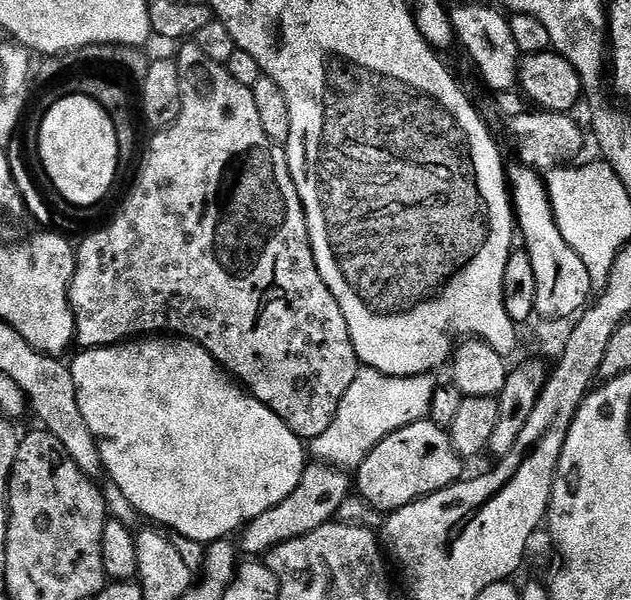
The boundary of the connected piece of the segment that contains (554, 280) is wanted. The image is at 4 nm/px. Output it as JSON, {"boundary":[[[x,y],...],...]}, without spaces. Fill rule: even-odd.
{"boundary":[[[521,163],[507,168],[507,182],[511,191],[511,202],[515,209],[516,227],[523,248],[532,261],[532,273],[536,273],[535,312],[543,319],[560,319],[577,316],[591,302],[592,284],[584,261],[569,247],[560,234],[554,220],[546,180],[539,172]]]}

